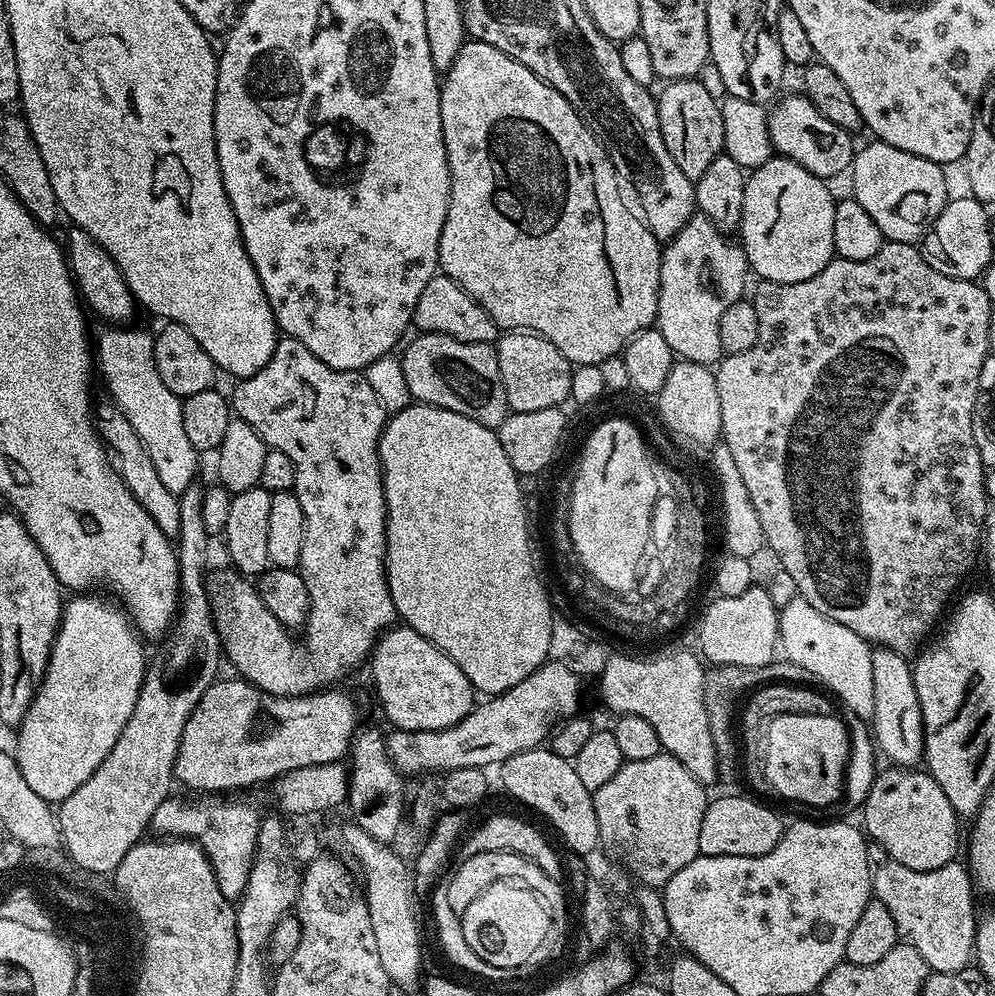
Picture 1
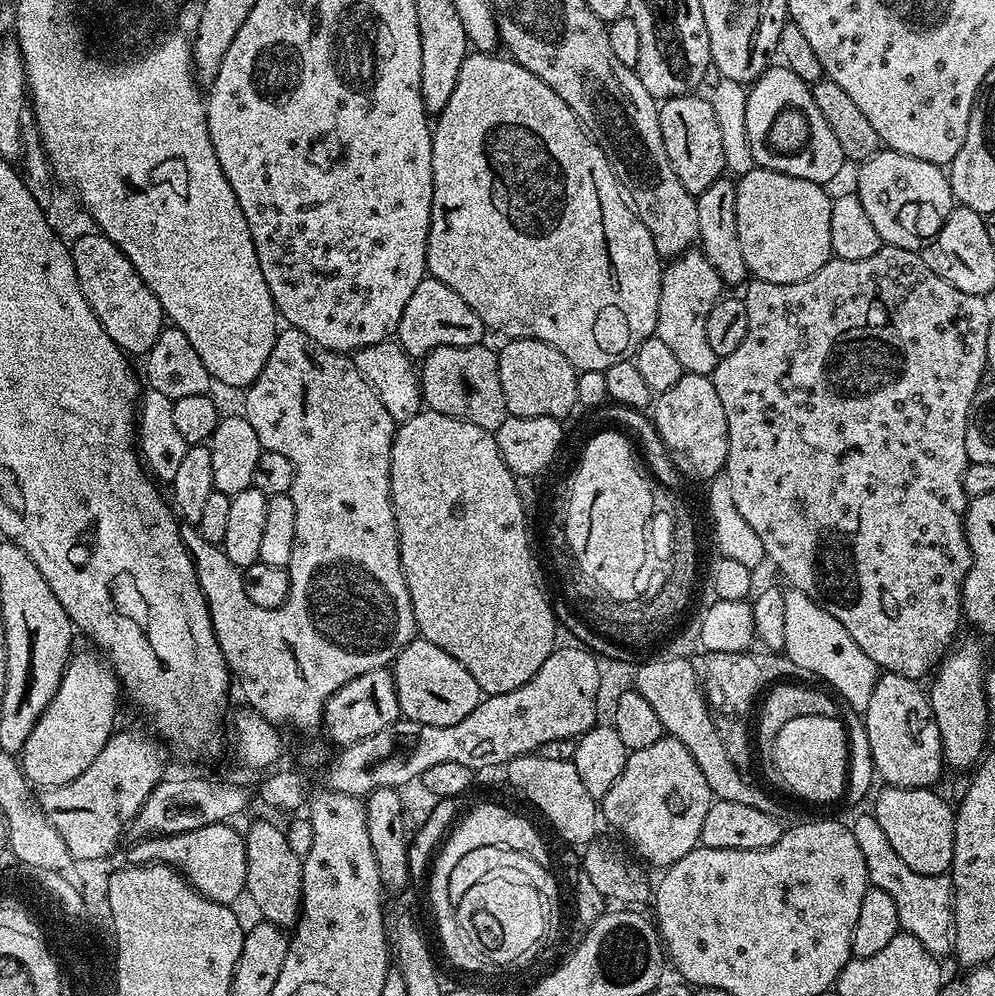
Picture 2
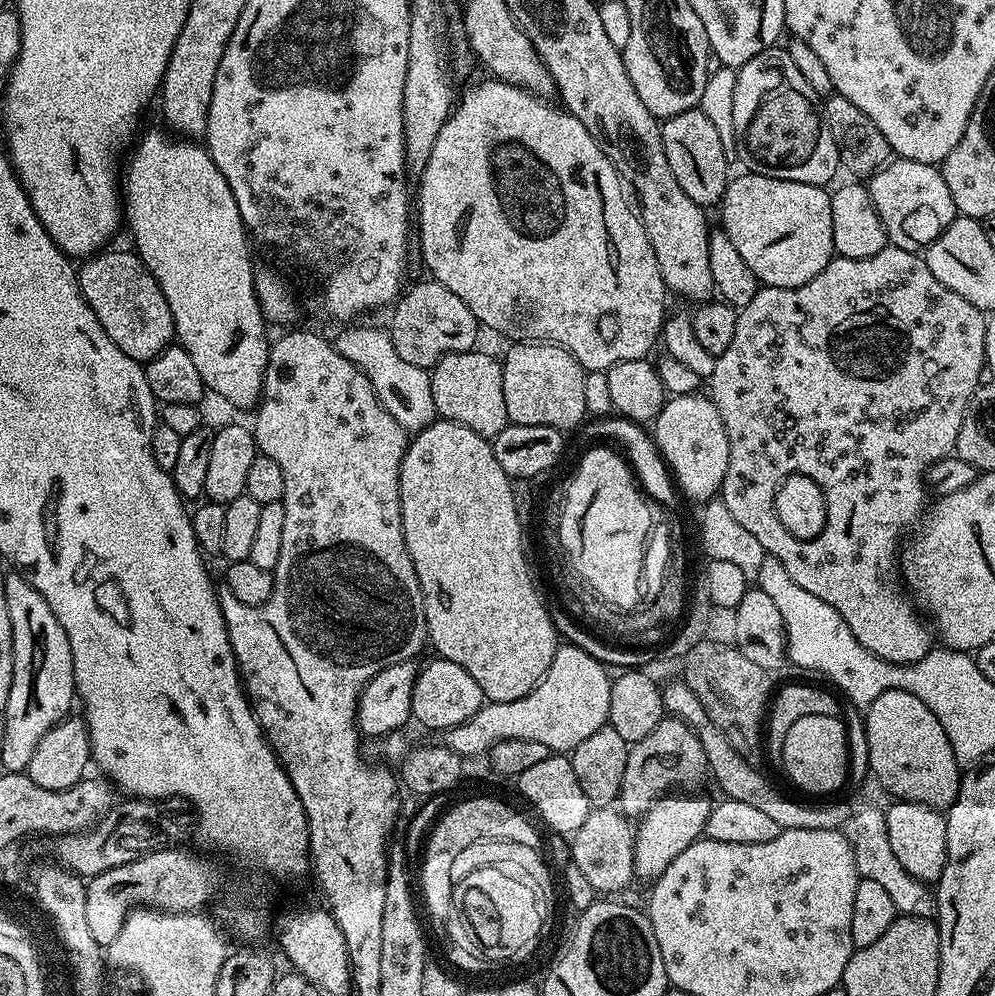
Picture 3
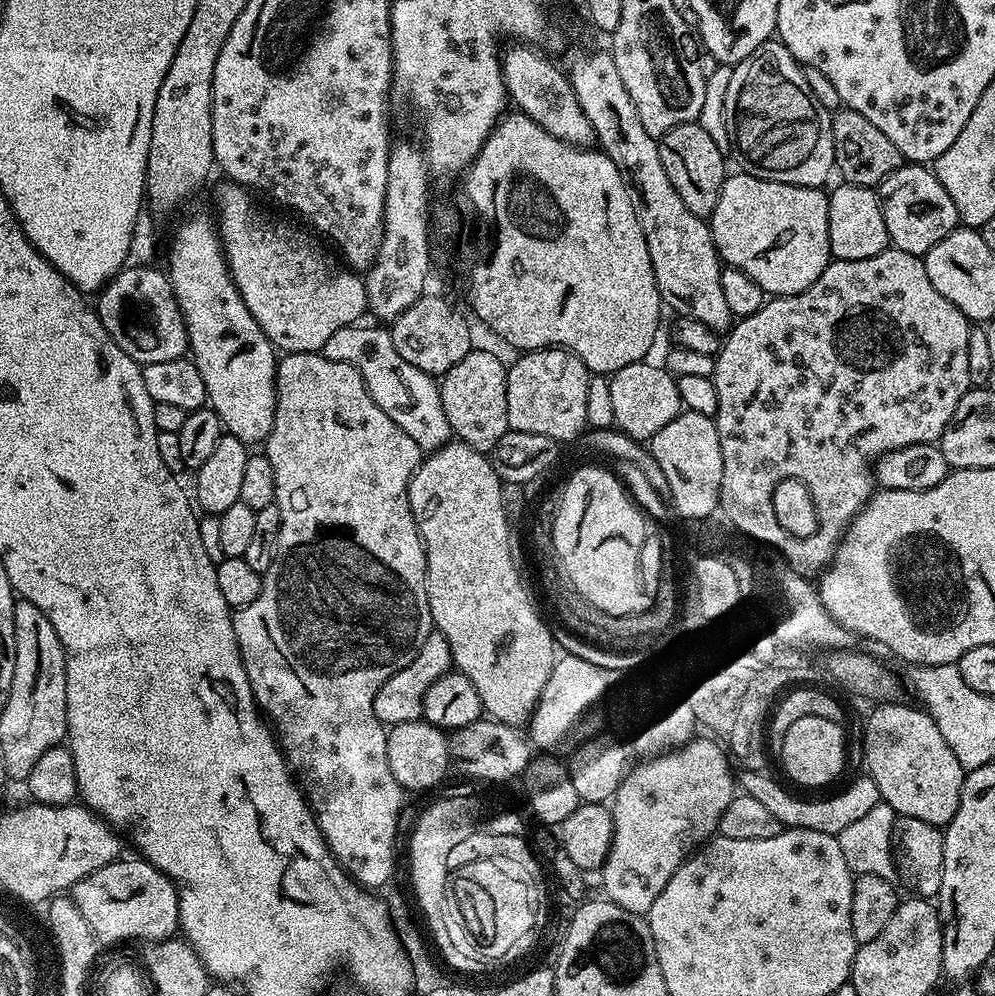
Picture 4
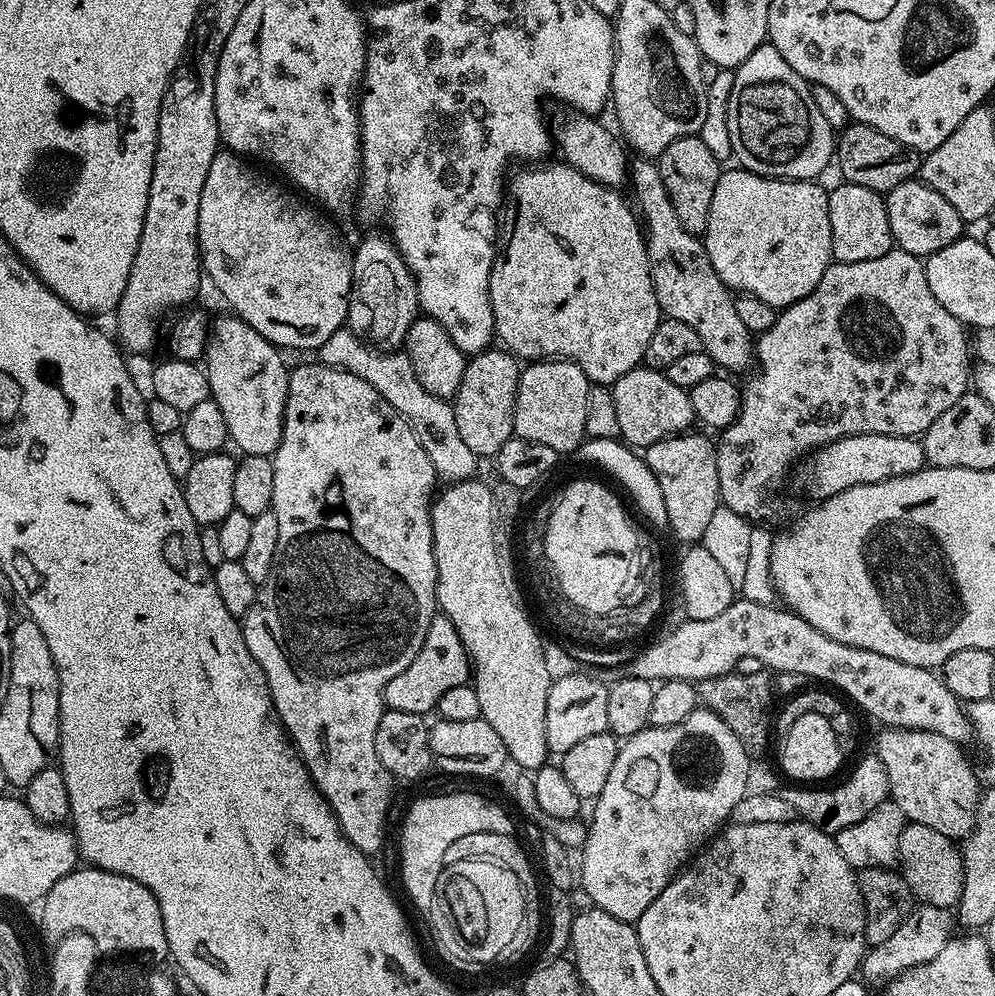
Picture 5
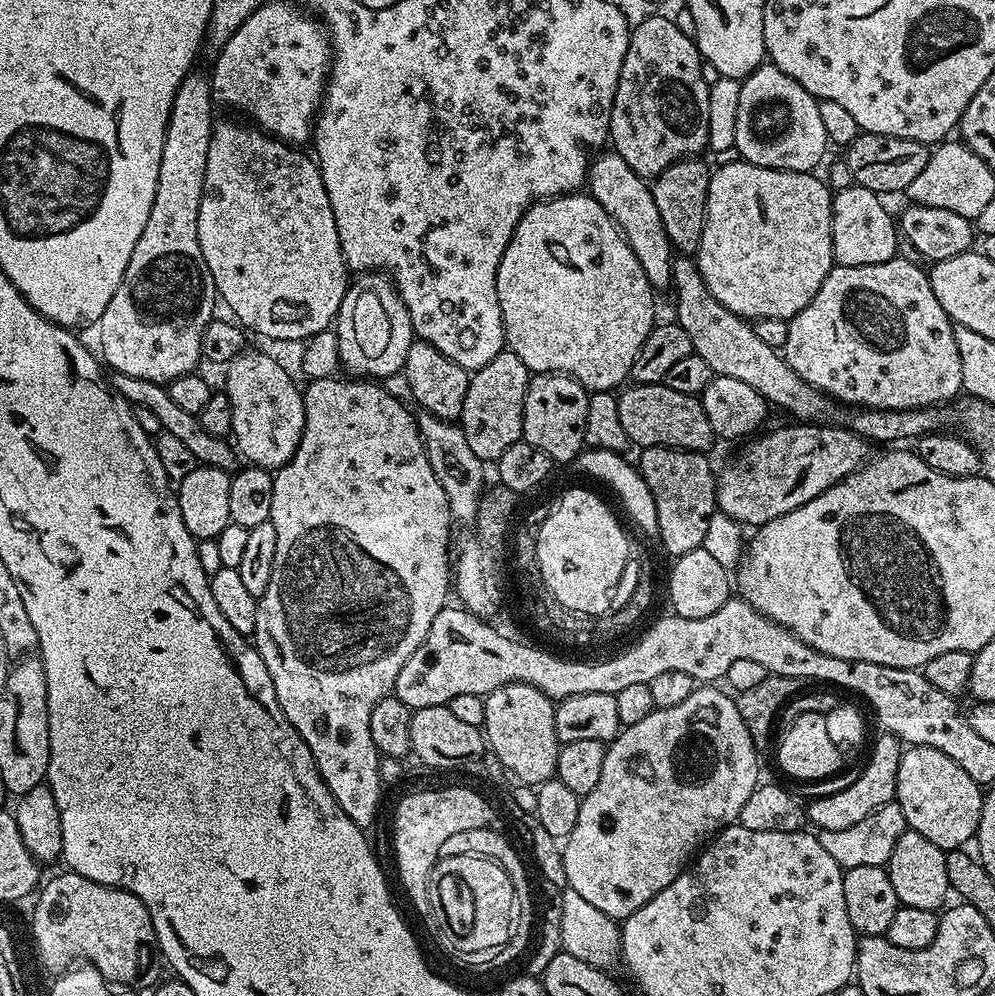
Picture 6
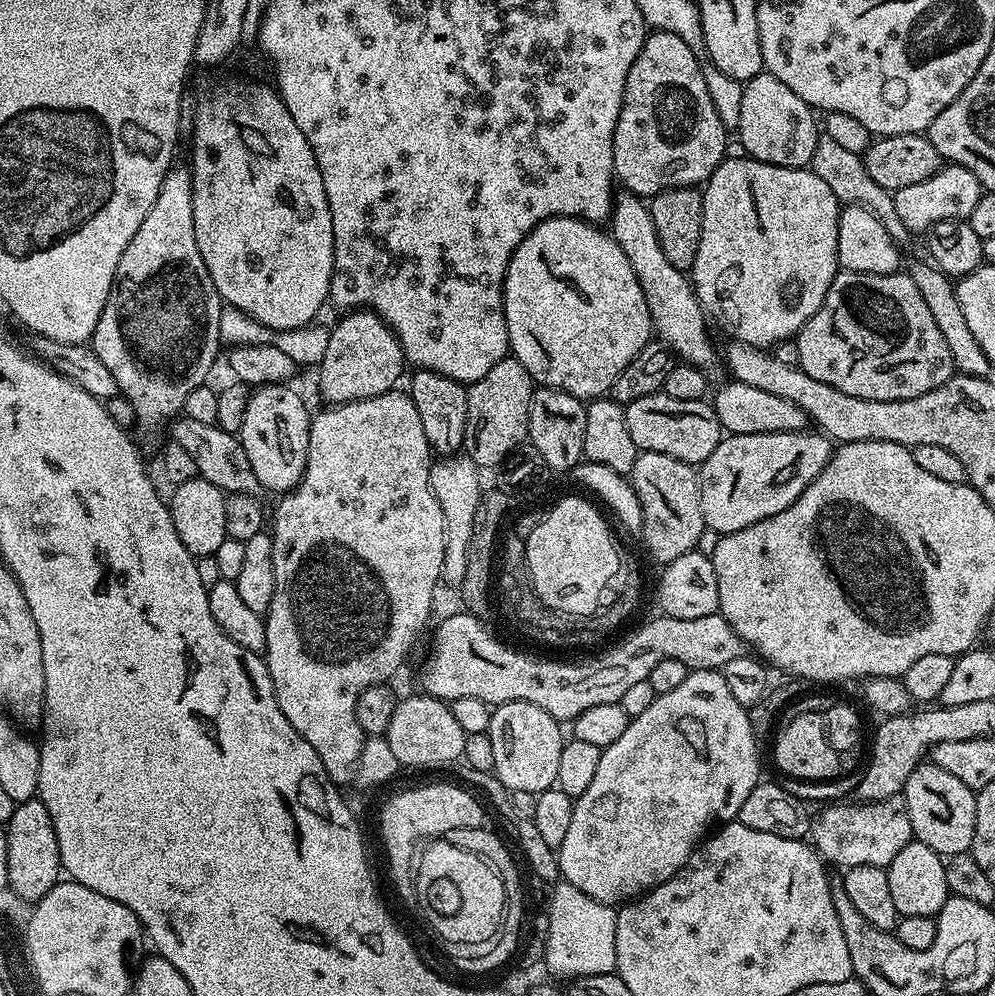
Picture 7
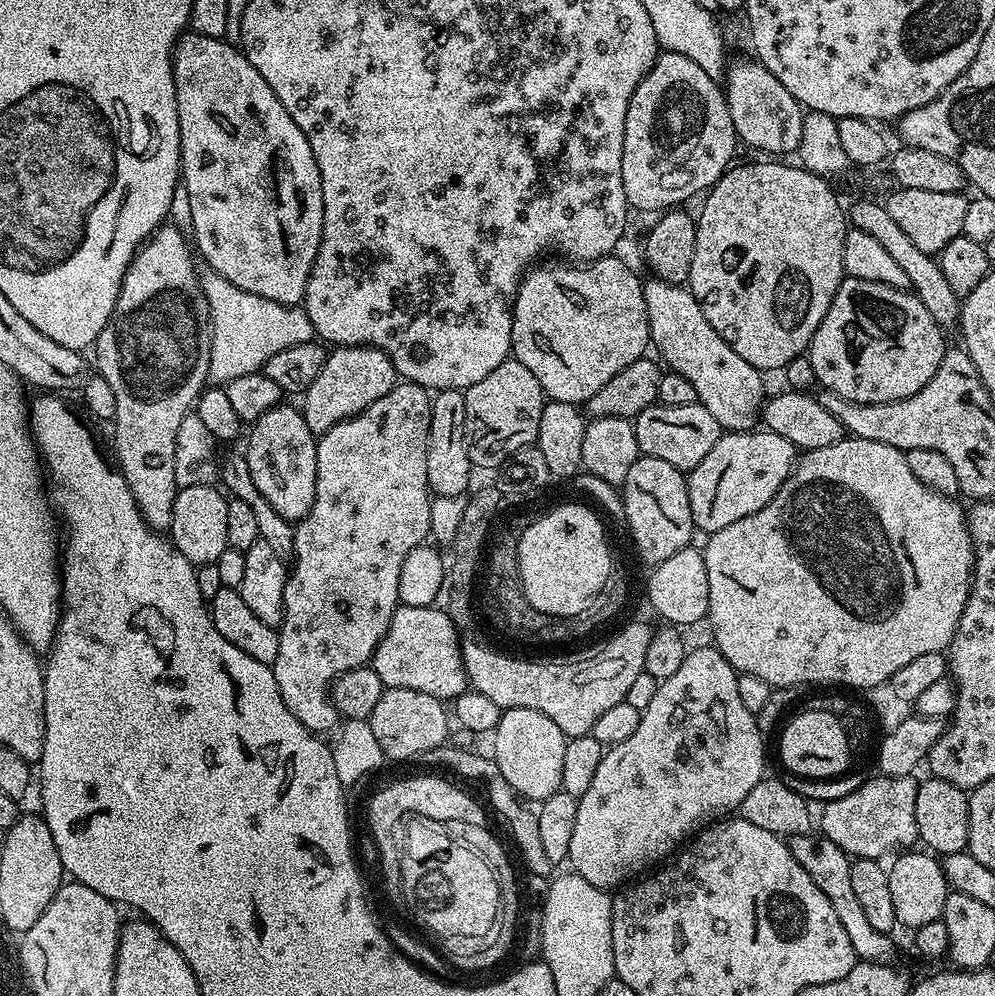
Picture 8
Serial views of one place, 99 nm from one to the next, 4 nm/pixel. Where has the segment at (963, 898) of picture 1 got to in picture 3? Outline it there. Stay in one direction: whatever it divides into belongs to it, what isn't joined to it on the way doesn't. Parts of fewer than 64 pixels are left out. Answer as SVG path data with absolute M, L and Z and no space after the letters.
M864 808L861 812L853 811L848 817L847 824L842 831L847 836L850 846L854 850L854 862L856 863L857 873L863 879L870 882L879 882L886 889L897 913L900 914L920 914L925 911L924 907L929 907L930 892L923 883L915 880L906 870L902 870L902 862L894 858L894 850L890 847L890 834L886 834L885 809Z

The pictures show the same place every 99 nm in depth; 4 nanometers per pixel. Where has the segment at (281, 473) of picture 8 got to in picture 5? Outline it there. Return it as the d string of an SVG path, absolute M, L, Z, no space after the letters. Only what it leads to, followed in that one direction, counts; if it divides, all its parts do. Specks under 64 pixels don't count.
M235 314L211 321L206 353L210 398L218 402L226 418L229 441L241 448L244 456L273 457L284 429L284 407L288 397L289 365L284 365L281 349L271 344L254 326Z

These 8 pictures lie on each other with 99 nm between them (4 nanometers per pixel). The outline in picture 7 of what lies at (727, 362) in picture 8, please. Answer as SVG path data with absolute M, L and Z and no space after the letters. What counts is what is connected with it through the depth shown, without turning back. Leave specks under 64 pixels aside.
M617 191L612 201L611 224L610 235L618 242L618 246L622 246L622 254L630 258L634 278L638 278L644 291L655 335L663 340L683 363L693 364L695 368L711 369L711 364L718 360L718 348L716 352L711 338L708 337L709 321L706 319L704 307L696 297L691 279L666 258L666 253L658 242L658 230L654 230L651 207L632 192Z

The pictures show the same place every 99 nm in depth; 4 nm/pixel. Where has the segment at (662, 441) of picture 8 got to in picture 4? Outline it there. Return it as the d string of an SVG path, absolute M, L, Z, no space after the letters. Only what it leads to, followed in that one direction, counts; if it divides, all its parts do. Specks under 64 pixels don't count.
M641 362L622 366L622 370L611 373L610 376L610 398L614 402L614 425L630 439L639 442L651 441L652 436L658 434L658 430L662 430L662 426L666 426L666 422L674 422L674 418L679 416L682 411L678 386L676 385L677 377L671 376L667 368L659 363L656 363L657 365L648 363Z

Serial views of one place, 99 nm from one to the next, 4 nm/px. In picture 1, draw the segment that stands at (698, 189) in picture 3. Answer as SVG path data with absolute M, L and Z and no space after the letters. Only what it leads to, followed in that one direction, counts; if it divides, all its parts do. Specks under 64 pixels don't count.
M700 78L667 81L660 96L658 92L656 100L658 122L666 150L670 150L670 158L674 158L678 170L682 170L682 174L686 174L686 178L693 182L702 178L702 174L709 169L710 162L724 152L720 104L702 81Z

